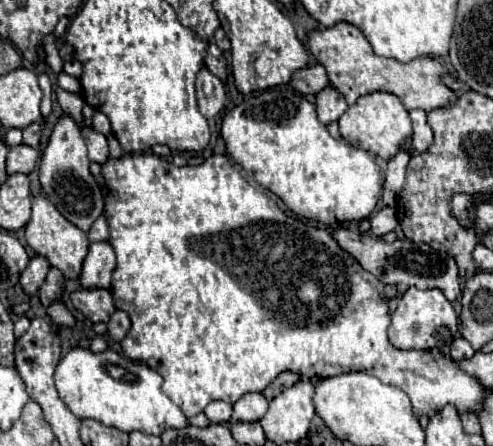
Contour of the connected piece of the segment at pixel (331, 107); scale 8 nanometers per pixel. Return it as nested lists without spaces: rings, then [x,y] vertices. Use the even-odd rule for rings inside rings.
[[[327,86],[323,92],[319,92],[319,96],[315,100],[315,106],[317,106],[319,120],[323,124],[337,122],[343,116],[343,112],[349,108],[347,102],[345,102],[345,96],[335,92],[333,86]]]

